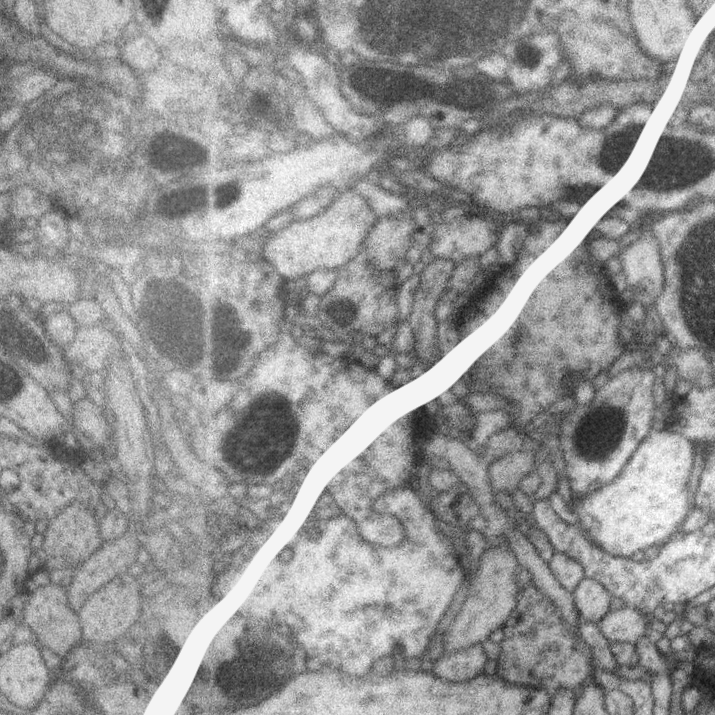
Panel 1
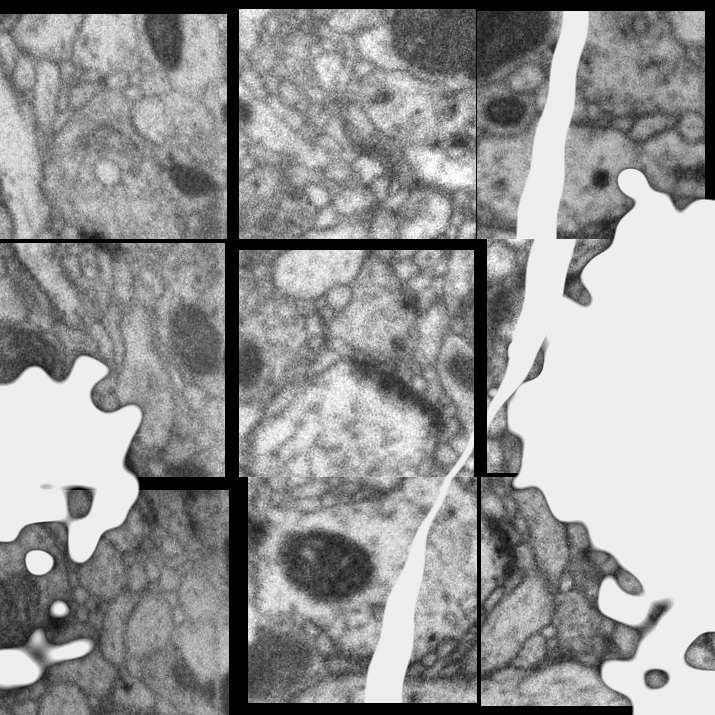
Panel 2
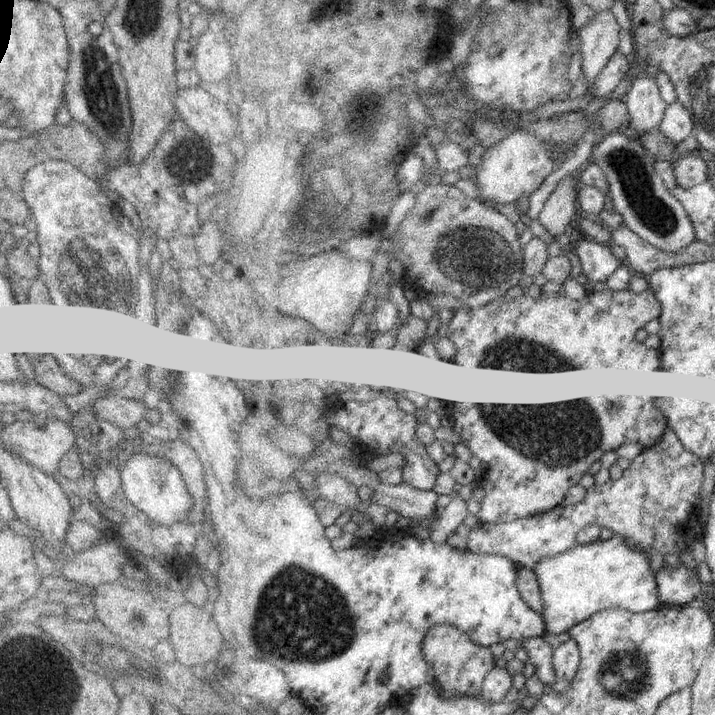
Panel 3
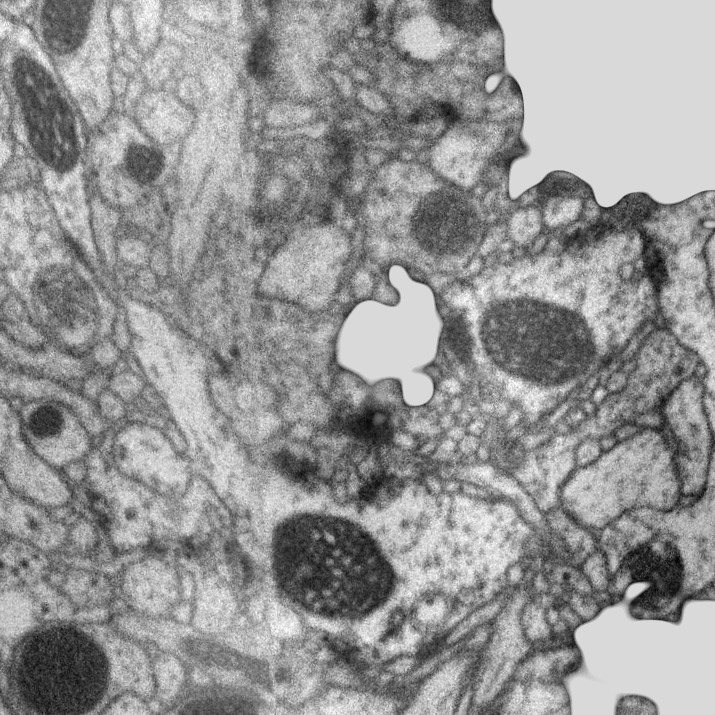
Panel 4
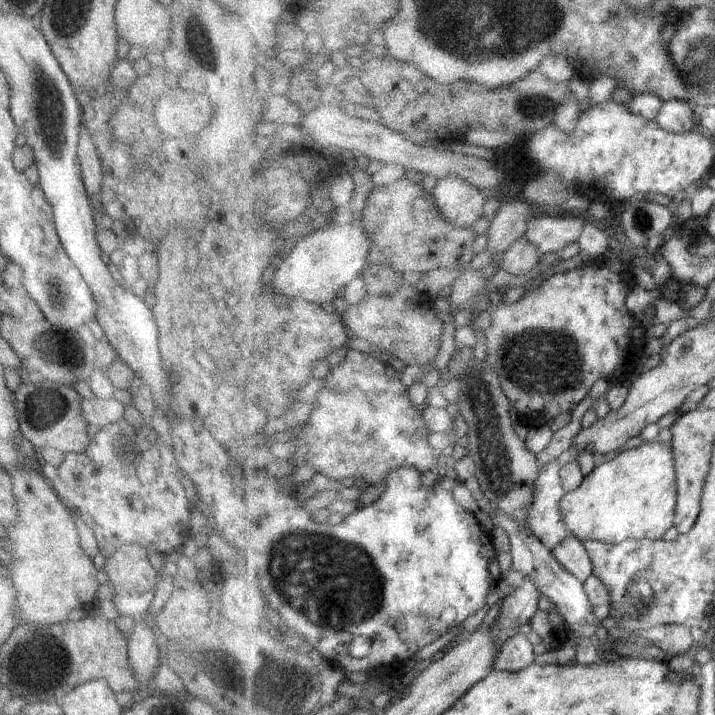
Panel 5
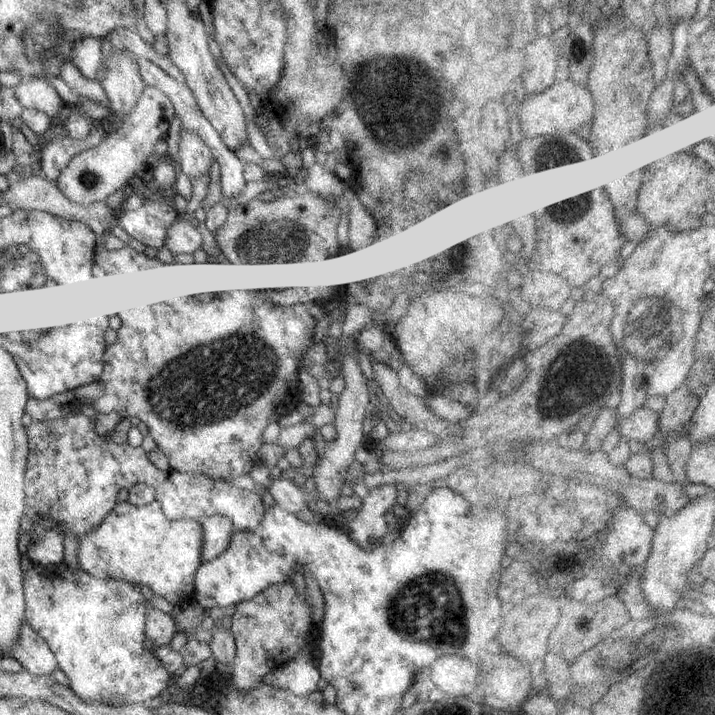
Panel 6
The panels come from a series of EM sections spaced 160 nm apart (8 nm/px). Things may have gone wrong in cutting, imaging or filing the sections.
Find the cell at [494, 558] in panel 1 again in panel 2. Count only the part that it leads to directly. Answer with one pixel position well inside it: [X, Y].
[520, 615]

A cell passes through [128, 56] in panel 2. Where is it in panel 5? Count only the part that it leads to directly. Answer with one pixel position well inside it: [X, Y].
[139, 20]

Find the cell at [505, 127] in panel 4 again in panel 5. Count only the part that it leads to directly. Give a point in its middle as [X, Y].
[463, 204]

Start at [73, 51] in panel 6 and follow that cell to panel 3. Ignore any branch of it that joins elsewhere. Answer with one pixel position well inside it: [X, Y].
[677, 124]

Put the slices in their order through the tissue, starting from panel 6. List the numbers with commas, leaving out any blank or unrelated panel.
6, 3, 4, 5, 2, 1

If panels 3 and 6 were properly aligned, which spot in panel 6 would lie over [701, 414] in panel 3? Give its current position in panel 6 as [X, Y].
[41, 369]

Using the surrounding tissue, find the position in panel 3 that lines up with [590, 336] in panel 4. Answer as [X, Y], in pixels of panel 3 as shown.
[601, 419]

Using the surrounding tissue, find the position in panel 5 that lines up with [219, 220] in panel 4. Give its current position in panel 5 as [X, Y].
[223, 222]

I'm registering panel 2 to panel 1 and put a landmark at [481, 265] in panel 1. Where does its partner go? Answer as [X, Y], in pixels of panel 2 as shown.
[509, 262]

